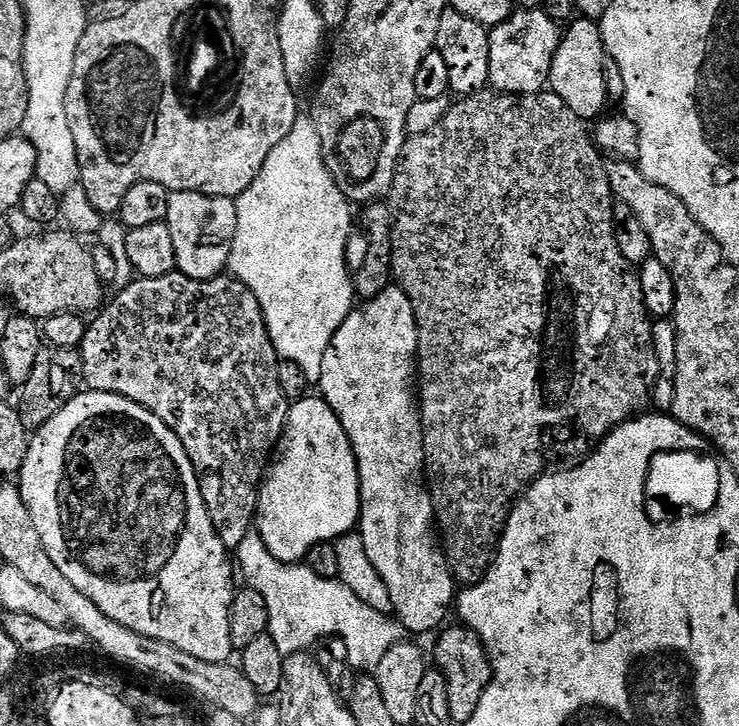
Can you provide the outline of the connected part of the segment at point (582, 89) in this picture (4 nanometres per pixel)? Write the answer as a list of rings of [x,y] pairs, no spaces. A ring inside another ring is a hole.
[[[576,18],[563,33],[558,50],[552,59],[556,68],[550,66],[550,75],[556,72],[556,87],[553,92],[562,100],[575,116],[599,117],[604,104],[604,64],[606,53],[599,23],[592,18]]]

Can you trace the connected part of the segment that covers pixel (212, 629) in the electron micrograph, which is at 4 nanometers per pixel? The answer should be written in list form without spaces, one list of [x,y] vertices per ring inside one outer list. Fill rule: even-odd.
[[[81,391],[67,404],[62,410],[58,410],[58,414],[54,414],[54,418],[50,418],[50,422],[46,422],[31,437],[30,443],[27,445],[27,452],[24,458],[24,464],[18,473],[18,487],[20,490],[20,498],[24,503],[26,510],[34,524],[34,530],[38,532],[38,538],[42,542],[44,552],[50,558],[50,562],[54,562],[54,566],[58,566],[58,570],[62,570],[62,574],[66,578],[66,582],[70,582],[70,586],[74,586],[86,598],[90,598],[90,602],[94,602],[94,606],[98,606],[98,610],[102,610],[102,614],[106,614],[106,618],[114,618],[114,622],[118,622],[122,626],[126,626],[130,630],[134,630],[138,634],[142,634],[146,638],[154,638],[166,642],[170,646],[174,646],[178,650],[182,650],[186,654],[190,654],[194,658],[198,658],[202,662],[210,662],[211,664],[228,664],[231,656],[234,655],[232,639],[230,638],[230,610],[232,609],[232,598],[234,595],[234,587],[232,588],[232,572],[234,576],[234,568],[230,563],[229,549],[225,548],[224,543],[220,541],[220,537],[216,535],[216,529],[212,526],[208,528],[191,528],[188,525],[188,496],[184,493],[184,488],[180,485],[180,472],[176,469],[176,464],[172,461],[170,453],[164,449],[162,441],[156,437],[156,432],[152,427],[157,427],[158,421],[154,414],[150,414],[142,406],[138,406],[134,402],[130,402],[121,396],[115,396],[113,392],[89,392]]]

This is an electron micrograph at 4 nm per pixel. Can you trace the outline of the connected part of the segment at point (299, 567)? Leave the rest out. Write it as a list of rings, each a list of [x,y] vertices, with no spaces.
[[[250,530],[234,549],[238,572],[245,576],[247,587],[253,588],[266,602],[268,630],[281,657],[295,652],[308,652],[311,644],[323,636],[337,636],[348,647],[348,660],[356,670],[375,670],[378,662],[386,658],[386,650],[401,643],[402,628],[391,615],[374,610],[362,602],[339,579],[327,580],[303,563],[283,564],[266,550],[260,533]]]

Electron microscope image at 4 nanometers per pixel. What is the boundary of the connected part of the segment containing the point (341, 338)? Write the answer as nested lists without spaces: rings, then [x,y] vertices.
[[[395,286],[382,289],[377,296],[367,297],[361,304],[364,304],[361,308],[360,305],[353,307],[342,326],[338,326],[322,358],[318,373],[319,395],[336,411],[342,430],[352,444],[360,479],[358,535],[364,544],[366,558],[386,584],[395,619],[407,631],[409,628],[412,632],[435,633],[445,623],[448,607],[451,604],[453,607],[458,585],[433,535],[432,499],[428,497],[424,478],[424,429],[420,426],[418,400],[414,395],[418,346],[414,306],[410,306],[410,298],[406,298],[404,291]]]

